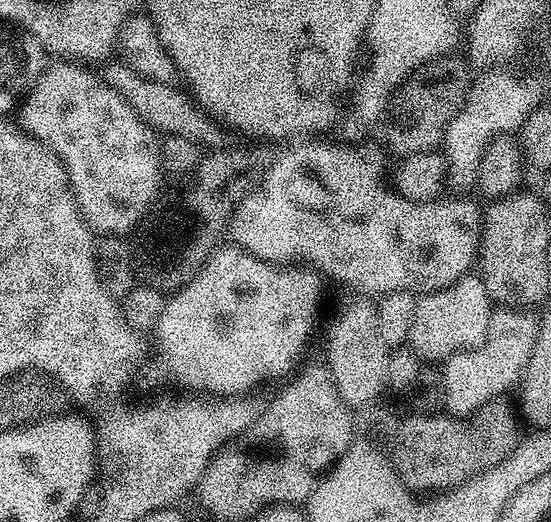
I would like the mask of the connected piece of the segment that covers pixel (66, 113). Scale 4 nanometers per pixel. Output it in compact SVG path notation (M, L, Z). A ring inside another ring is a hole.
M68 60L57 62L60 62L57 66L49 65L45 69L23 99L18 110L19 125L31 138L37 138L43 146L47 146L48 151L64 166L72 195L89 230L100 236L131 235L161 193L162 168L157 131L147 126L126 104L126 100L104 83L99 73L91 74L88 71L91 69Z

